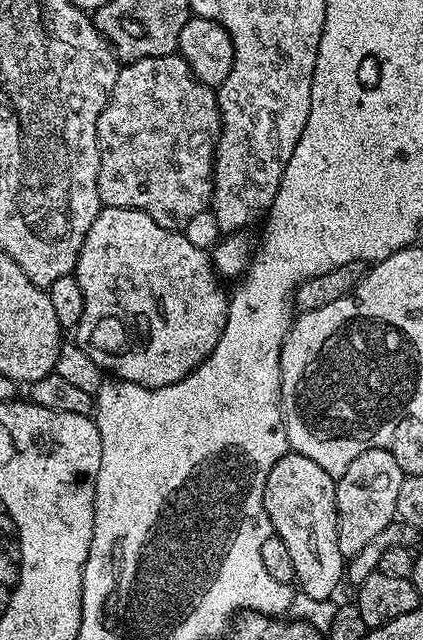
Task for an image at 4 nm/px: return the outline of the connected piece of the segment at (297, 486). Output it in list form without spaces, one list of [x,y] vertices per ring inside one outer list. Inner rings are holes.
[[[287,452],[268,474],[268,482],[264,486],[264,510],[268,510],[268,518],[273,535],[278,536],[288,546],[288,554],[292,558],[294,579],[297,587],[310,600],[326,600],[344,580],[344,557],[340,554],[338,541],[338,511],[336,510],[336,490],[338,485],[335,477],[316,466],[312,458],[304,458],[299,452]]]

